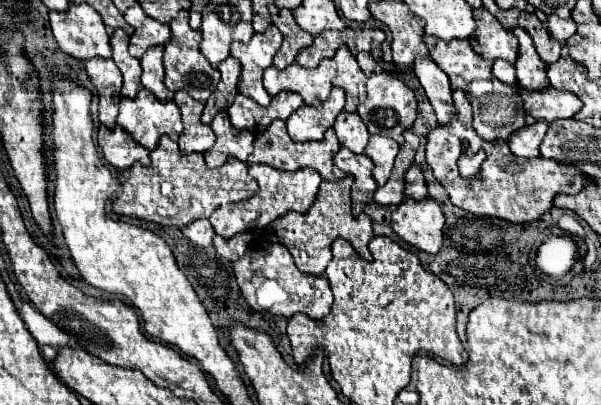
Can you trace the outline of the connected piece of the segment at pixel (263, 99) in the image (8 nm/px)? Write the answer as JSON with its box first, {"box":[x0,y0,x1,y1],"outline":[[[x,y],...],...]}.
{"box":[231,24,283,106],"outline":[[[271,24],[263,34],[253,34],[253,38],[247,44],[231,44],[231,56],[235,56],[243,66],[239,92],[251,96],[261,106],[267,106],[271,102],[271,96],[263,86],[263,70],[271,66],[271,60],[279,50],[281,40],[283,34],[275,24]]]}

